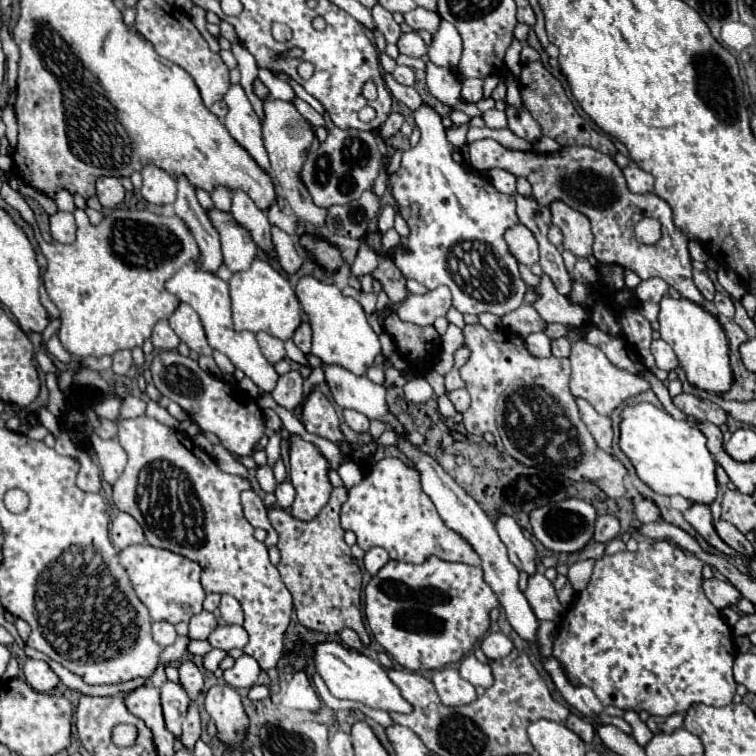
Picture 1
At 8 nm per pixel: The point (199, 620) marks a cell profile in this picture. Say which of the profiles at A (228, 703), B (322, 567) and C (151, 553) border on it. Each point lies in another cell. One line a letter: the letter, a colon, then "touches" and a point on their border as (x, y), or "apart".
A: apart
B: apart
C: touches (195, 613)

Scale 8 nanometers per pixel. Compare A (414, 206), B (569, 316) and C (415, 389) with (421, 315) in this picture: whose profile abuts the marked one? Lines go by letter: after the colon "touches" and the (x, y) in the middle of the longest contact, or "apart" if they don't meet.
A: touches (448, 289)
B: apart
C: apart

